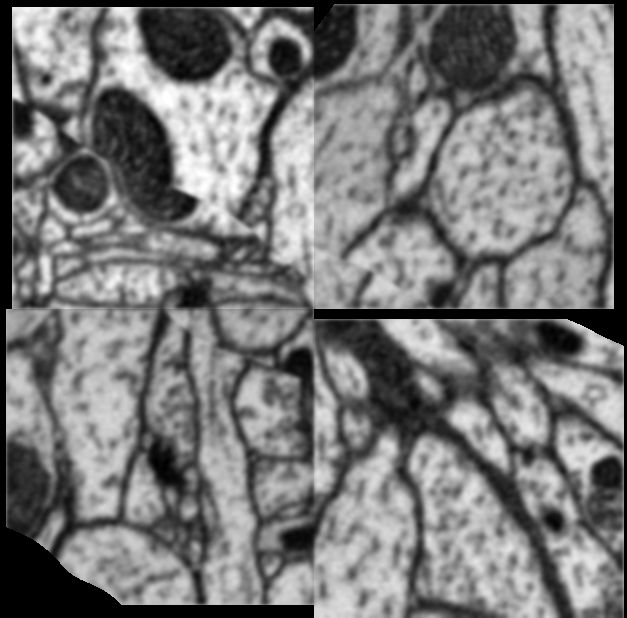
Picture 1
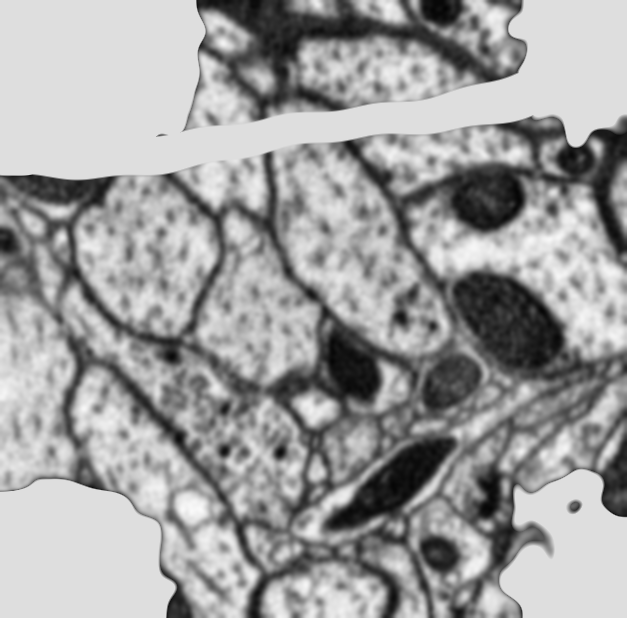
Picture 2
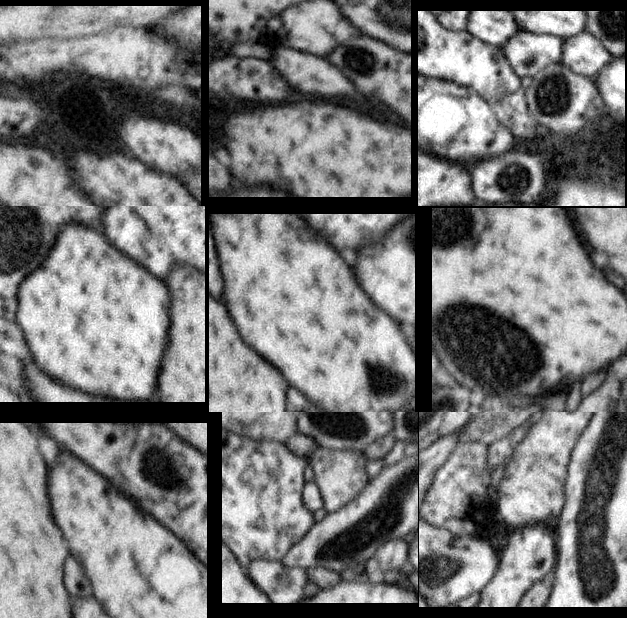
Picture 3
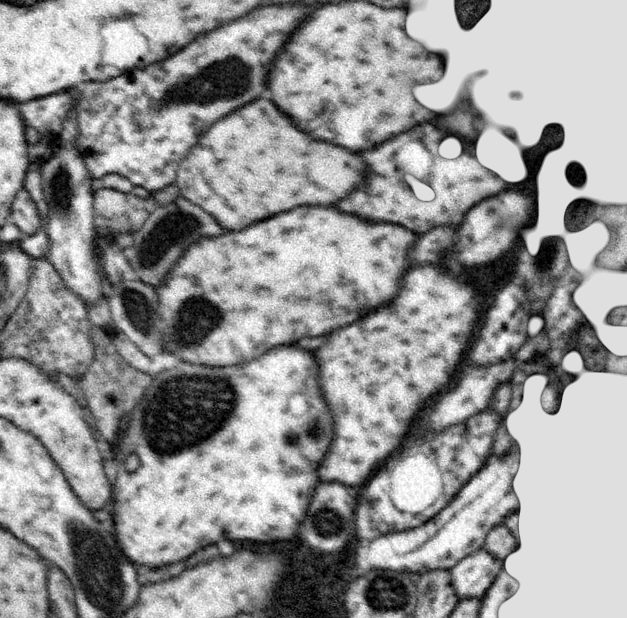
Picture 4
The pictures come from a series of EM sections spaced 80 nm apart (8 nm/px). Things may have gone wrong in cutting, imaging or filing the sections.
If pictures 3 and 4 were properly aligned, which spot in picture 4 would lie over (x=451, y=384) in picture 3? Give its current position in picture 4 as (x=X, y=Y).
(x=174, y=358)

